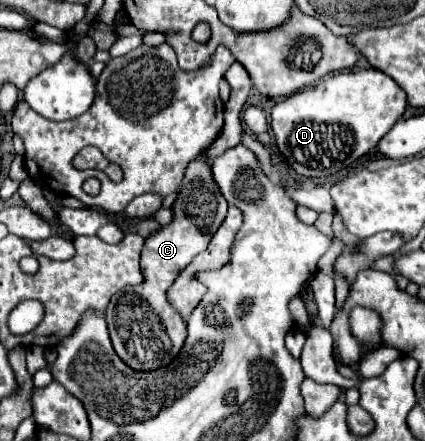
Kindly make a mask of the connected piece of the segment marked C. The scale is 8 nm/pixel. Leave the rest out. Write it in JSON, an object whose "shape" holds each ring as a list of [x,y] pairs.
{"shape":[[[209,148],[201,150],[197,160],[191,160],[185,168],[179,194],[173,202],[173,220],[167,226],[161,226],[159,230],[151,232],[143,244],[143,282],[139,286],[125,286],[119,292],[119,296],[113,296],[113,300],[107,306],[105,316],[113,348],[119,354],[119,358],[133,370],[147,372],[167,366],[179,354],[187,340],[187,328],[181,322],[181,316],[177,316],[177,312],[173,312],[173,308],[165,300],[165,292],[169,284],[173,284],[177,274],[199,252],[207,248],[209,240],[223,224],[229,206],[213,180],[207,152]]]}

